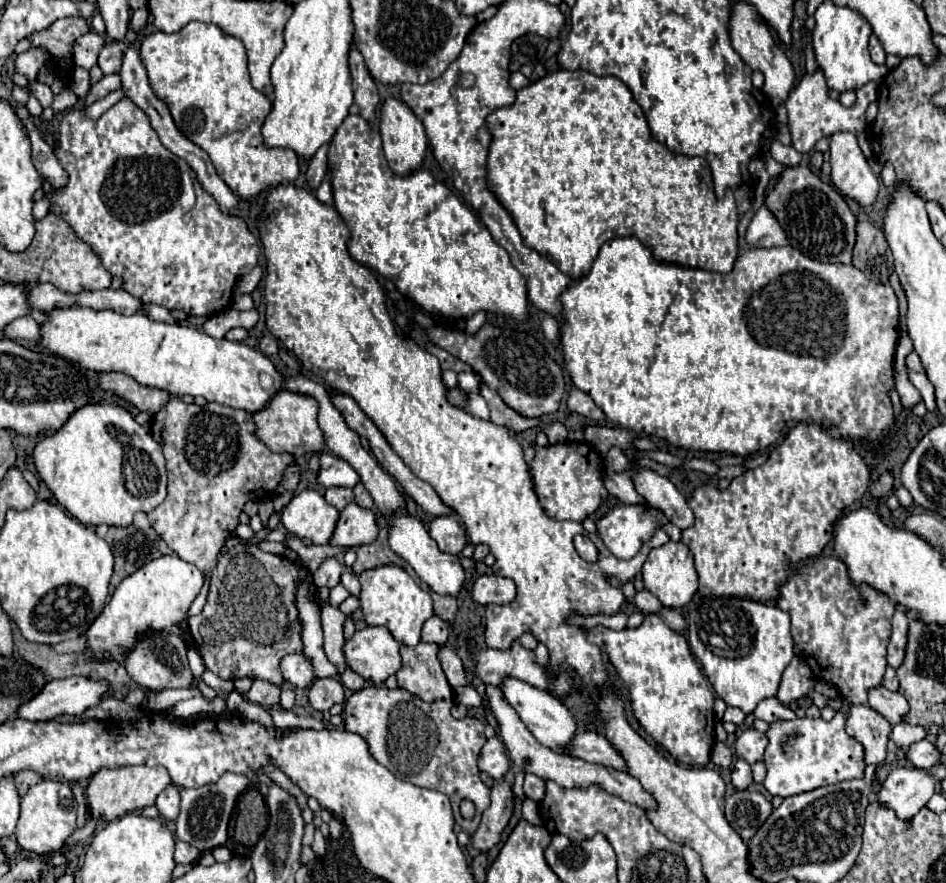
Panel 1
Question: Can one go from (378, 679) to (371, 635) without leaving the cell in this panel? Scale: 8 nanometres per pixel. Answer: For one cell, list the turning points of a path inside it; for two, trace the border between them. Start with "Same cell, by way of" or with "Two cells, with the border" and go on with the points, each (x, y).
Same cell, by way of (360, 636)

